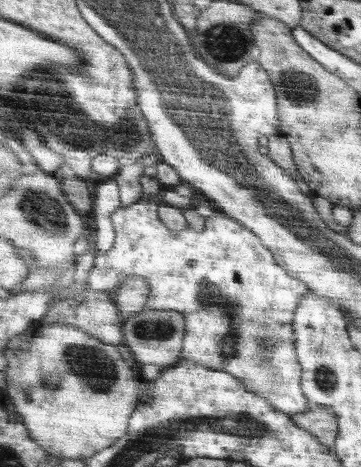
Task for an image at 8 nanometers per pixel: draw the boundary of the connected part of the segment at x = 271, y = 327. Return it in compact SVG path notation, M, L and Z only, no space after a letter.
M142 198L135 205L121 206L111 215L117 233L115 244L108 252L98 254L90 270L87 289L116 294L127 278L145 277L152 289L147 307L178 311L185 319L182 359L242 379L247 392L269 400L279 412L291 415L307 411L310 404L300 385L301 366L296 356L292 321L300 297L311 292L309 287L280 266L262 239L237 220L215 212L205 219L201 231L185 225L182 233L175 233L165 225L168 219L163 218L161 205L158 199Z

